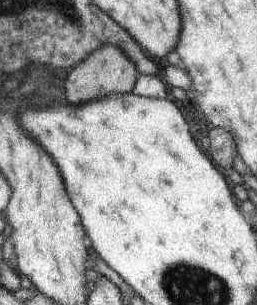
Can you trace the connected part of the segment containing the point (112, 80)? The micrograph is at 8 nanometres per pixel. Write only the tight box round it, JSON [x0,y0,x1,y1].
[64,46,138,106]

